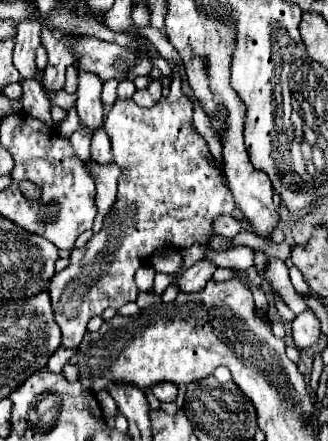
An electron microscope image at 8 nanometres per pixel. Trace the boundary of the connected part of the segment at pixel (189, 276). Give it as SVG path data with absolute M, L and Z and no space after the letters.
M207 260L195 262L191 268L187 268L181 276L175 278L175 284L181 288L181 292L197 292L203 290L207 280L213 276L215 266Z

